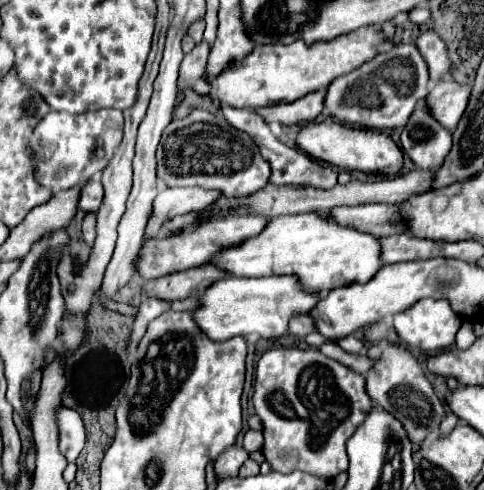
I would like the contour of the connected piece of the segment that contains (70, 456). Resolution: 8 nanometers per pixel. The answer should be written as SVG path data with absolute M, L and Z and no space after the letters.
M59 408L57 412L59 424L59 450L67 458L67 462L75 462L85 446L85 428L81 416L71 408Z

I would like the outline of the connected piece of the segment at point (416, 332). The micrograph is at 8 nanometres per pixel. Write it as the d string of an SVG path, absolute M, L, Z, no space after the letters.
M423 298L411 308L395 314L395 332L399 340L407 348L421 348L421 350L435 350L435 348L447 348L455 342L455 334L461 326L459 316L451 310L449 300L435 300L435 298Z

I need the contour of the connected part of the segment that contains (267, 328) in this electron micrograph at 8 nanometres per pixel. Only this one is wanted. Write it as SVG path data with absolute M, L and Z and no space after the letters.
M223 276L211 284L203 294L197 296L199 306L191 312L195 324L211 340L229 340L233 336L259 334L261 338L279 338L287 332L287 322L293 314L307 314L319 296L303 292L293 276L271 276L271 278L237 278Z

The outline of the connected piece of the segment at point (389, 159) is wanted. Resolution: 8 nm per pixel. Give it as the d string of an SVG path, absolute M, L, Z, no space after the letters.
M323 120L323 122L309 122L301 128L297 134L297 146L305 150L311 158L329 162L333 166L349 168L349 170L361 170L371 174L383 174L383 176L395 176L403 168L403 152L399 146L387 136L385 132L377 130L365 130L365 128L349 128L345 124L339 124L335 120Z

